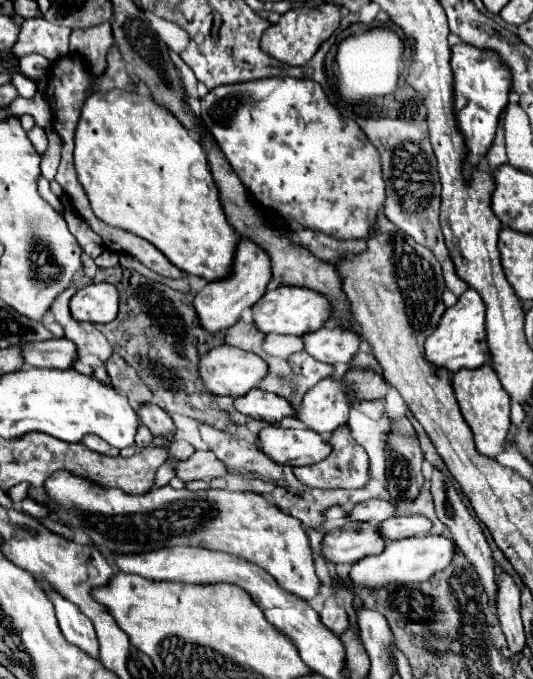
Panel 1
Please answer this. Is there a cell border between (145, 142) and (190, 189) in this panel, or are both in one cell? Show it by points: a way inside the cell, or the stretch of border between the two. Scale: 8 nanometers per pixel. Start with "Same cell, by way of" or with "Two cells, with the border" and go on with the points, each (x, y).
Same cell, by way of (178, 176)

